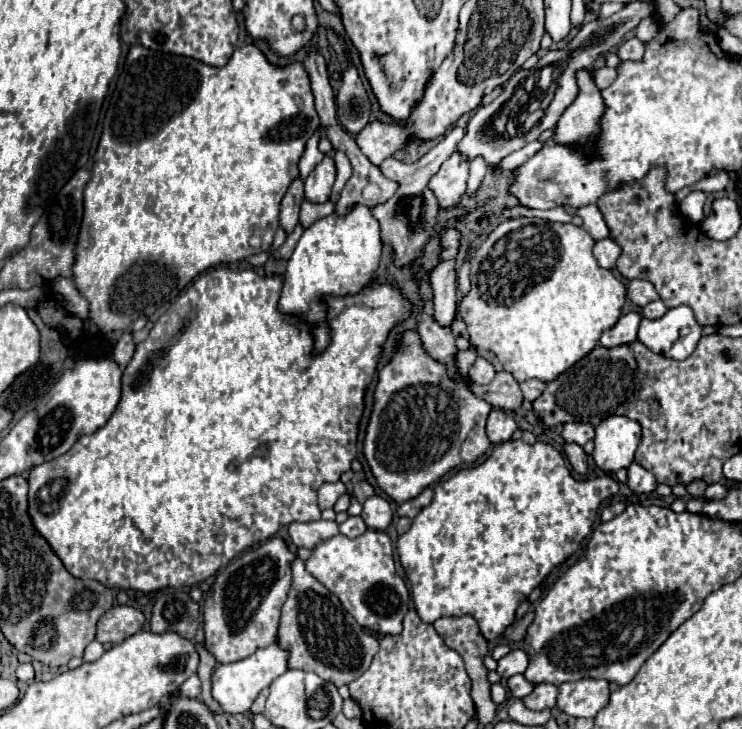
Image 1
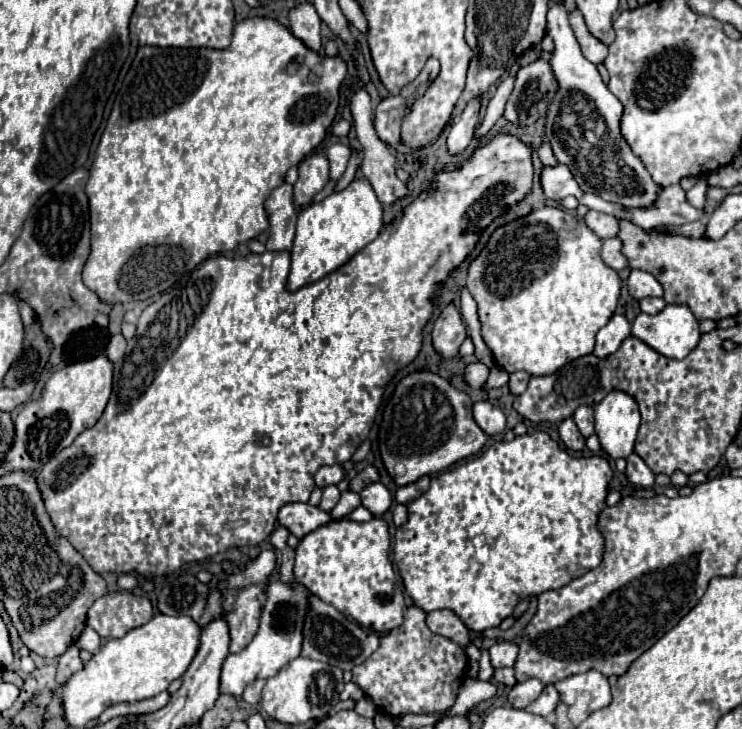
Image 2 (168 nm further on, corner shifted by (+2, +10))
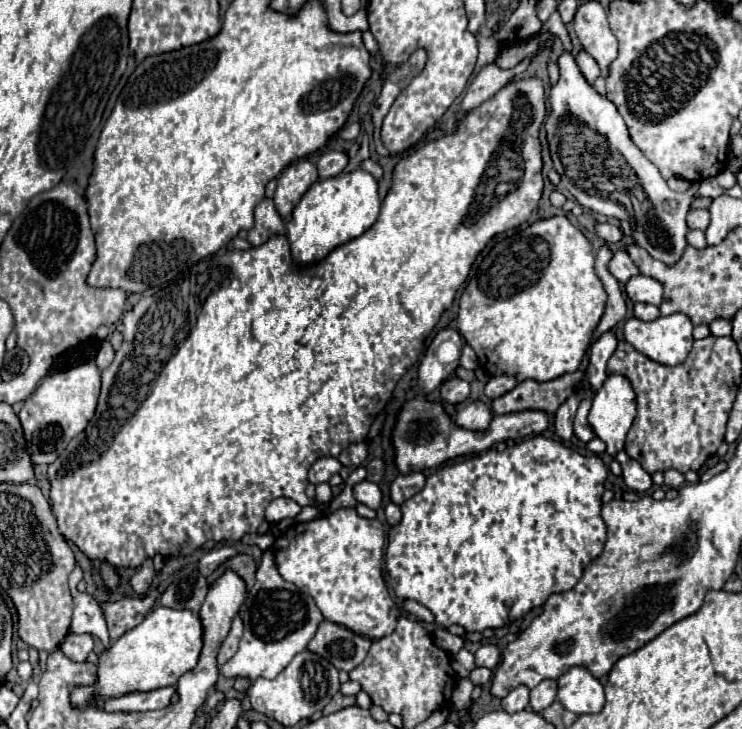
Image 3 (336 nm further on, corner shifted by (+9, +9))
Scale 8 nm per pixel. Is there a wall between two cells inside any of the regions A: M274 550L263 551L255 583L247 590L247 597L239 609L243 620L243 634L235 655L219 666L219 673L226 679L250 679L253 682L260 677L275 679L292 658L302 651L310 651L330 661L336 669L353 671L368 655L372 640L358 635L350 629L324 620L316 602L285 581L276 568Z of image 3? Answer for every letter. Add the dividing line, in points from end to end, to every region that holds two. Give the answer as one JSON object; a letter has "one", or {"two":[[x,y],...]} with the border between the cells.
{"A":{"two":[[323,620],[317,625],[313,636],[307,642],[306,649]]}}

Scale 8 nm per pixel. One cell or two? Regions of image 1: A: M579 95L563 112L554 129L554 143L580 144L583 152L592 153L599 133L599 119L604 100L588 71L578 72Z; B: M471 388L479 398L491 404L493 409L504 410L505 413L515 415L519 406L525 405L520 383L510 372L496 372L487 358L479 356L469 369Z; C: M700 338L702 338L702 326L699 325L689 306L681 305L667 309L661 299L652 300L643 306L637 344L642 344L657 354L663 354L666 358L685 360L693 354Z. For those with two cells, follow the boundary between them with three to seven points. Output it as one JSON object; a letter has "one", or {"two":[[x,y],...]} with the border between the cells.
{"A":"one","B":{"two":[[496,372],[488,383],[472,383]]},"C":{"two":[[668,309],[654,319],[642,317]]}}

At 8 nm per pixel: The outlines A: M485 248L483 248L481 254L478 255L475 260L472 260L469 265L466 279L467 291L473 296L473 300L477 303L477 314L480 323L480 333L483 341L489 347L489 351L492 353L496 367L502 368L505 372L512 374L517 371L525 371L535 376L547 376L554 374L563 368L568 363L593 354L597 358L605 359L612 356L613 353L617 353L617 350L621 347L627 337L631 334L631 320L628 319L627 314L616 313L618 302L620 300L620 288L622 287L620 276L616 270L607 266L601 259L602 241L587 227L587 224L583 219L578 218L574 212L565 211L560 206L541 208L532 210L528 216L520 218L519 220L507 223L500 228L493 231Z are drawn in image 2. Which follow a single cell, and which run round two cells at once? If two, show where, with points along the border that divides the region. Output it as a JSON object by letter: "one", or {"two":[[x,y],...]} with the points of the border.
{"A":{"two":[[615,312],[595,334],[592,353]]}}

